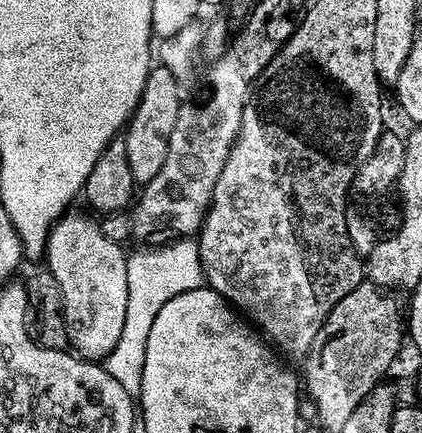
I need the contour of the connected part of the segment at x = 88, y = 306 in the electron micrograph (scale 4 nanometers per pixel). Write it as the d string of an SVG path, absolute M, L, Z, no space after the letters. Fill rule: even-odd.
M67 211L53 223L45 246L46 268L51 272L63 296L64 319L66 320L69 345L79 357L88 361L101 361L118 342L122 334L123 321L126 318L126 301L129 288L126 286L127 253L112 239L104 235L103 230L85 212Z

